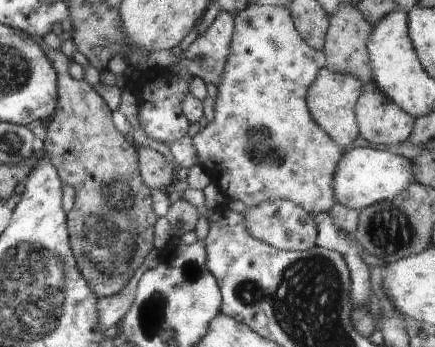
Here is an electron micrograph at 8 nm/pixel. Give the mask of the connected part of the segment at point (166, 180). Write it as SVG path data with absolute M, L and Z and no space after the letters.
M136 146L143 182L152 190L167 190L176 181L176 169L167 158L151 147Z

